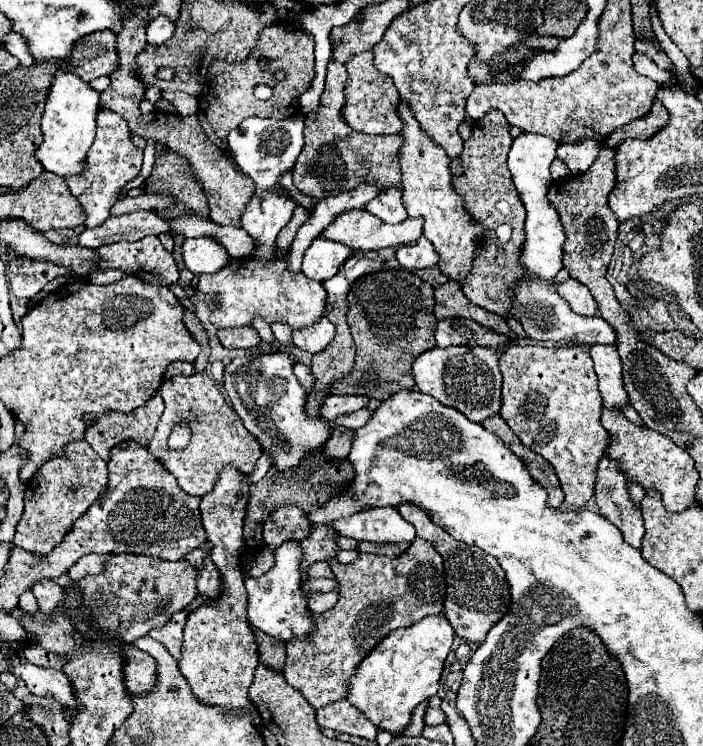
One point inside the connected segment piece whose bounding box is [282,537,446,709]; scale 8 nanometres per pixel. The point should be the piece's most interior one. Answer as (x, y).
(378, 594)

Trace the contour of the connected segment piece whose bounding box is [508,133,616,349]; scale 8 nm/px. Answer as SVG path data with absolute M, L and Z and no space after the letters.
M522 133L514 139L508 153L508 169L512 173L512 181L522 195L526 205L526 239L520 255L520 265L524 275L516 281L516 289L512 289L512 307L510 313L518 319L528 337L534 341L572 341L576 347L590 349L598 343L614 345L616 333L602 317L584 317L570 309L568 301L556 291L556 275L562 269L562 245L564 245L564 229L560 225L558 213L550 207L546 193L552 183L550 163L556 157L558 143L546 135L538 133Z

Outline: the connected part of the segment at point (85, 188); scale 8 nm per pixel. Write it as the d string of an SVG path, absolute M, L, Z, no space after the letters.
M102 109L100 115L96 115L96 139L88 151L86 157L86 167L82 173L78 175L66 175L64 181L70 189L70 193L82 203L84 211L86 211L86 227L96 227L102 225L108 215L110 215L110 207L118 201L120 191L138 177L140 167L142 167L142 149L136 149L130 141L130 129L128 123L122 115L114 113L112 109Z

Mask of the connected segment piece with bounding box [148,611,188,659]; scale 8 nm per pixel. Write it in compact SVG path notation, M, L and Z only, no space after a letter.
M178 611L172 615L170 623L162 629L152 629L148 635L156 641L160 641L174 659L180 659L180 645L182 645L182 629L186 625L186 611Z

